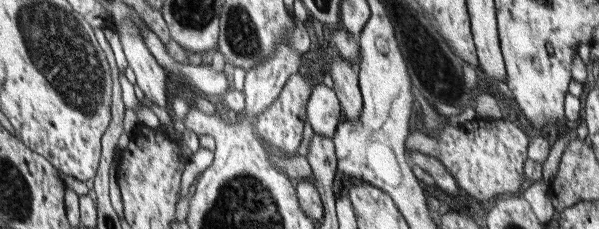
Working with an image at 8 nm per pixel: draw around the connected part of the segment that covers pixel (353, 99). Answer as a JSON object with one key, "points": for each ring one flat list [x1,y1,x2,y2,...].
{"points":[[332,57,328,75,332,79,332,91,340,101,342,117,356,119,362,109,362,97,358,91,358,75,352,71,352,65,340,57]]}

